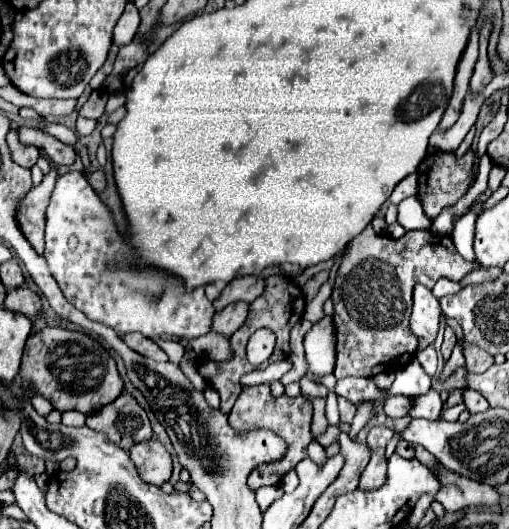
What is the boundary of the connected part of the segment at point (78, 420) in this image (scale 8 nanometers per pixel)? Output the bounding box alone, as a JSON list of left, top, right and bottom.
[61,411,86,427]

